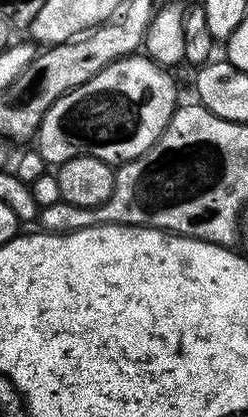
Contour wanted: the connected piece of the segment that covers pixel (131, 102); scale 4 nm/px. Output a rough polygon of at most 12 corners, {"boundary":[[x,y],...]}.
{"boundary":[[146,54],[115,60],[43,115],[47,166],[127,164],[175,113]]}

